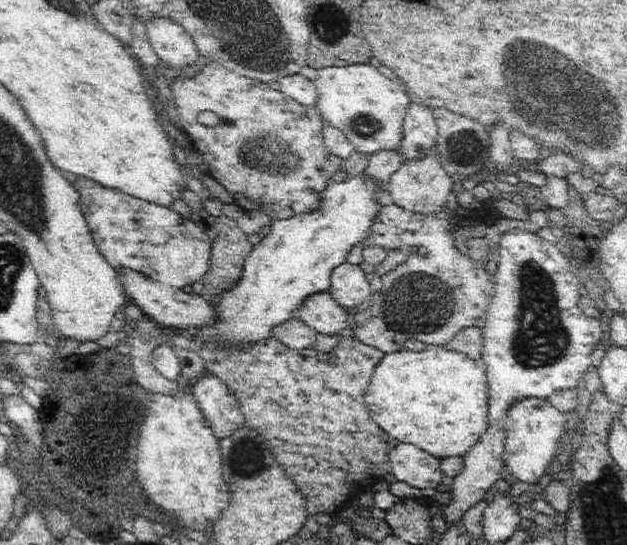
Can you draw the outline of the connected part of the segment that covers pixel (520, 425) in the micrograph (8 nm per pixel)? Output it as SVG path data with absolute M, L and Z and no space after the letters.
M527 398L514 405L509 410L505 446L502 452L503 466L507 468L506 476L526 484L543 484L549 479L549 464L555 456L558 440L565 430L566 417L546 399Z

